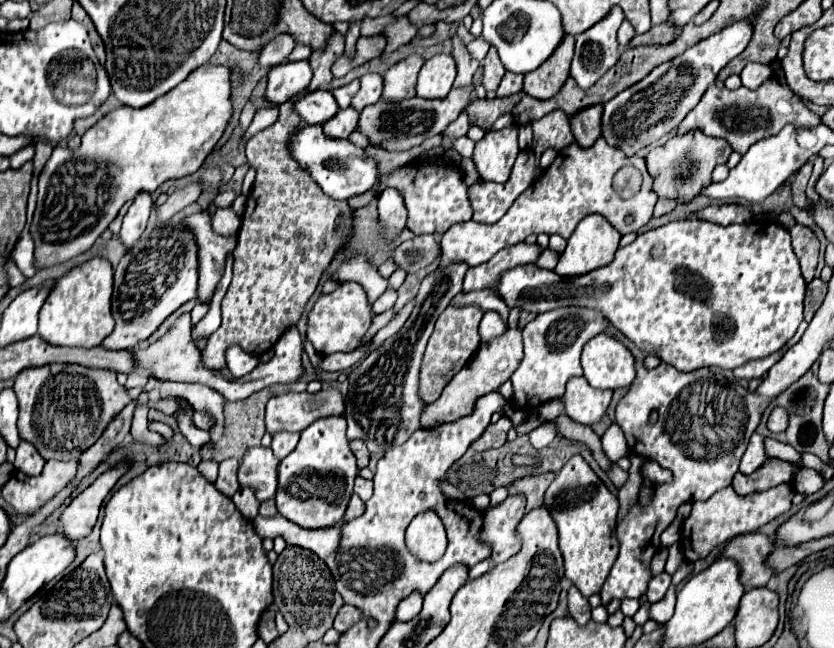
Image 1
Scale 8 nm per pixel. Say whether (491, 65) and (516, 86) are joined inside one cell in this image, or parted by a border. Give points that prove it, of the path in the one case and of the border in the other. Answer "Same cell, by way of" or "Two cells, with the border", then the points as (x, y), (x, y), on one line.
Two cells, with the border (496, 91), (498, 90), (498, 87), (500, 86), (500, 83), (502, 82), (502, 79), (504, 78), (504, 75), (507, 72)

